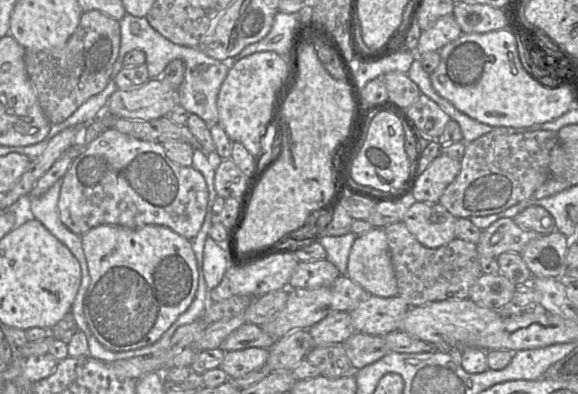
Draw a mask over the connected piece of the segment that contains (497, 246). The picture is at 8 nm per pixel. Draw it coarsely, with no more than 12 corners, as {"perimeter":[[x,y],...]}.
{"perimeter":[[501,218],[482,231],[479,257],[520,253],[539,235]]}

